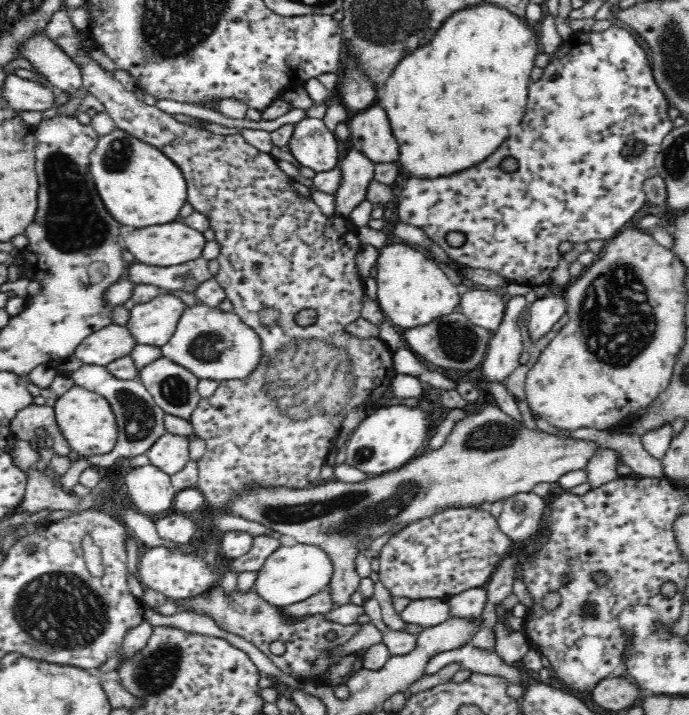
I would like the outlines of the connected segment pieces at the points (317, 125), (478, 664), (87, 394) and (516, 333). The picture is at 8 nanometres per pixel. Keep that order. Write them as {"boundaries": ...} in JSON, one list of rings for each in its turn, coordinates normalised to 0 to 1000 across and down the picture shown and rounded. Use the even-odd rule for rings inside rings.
{"boundaries":[[[[464,165],[435,168],[415,207],[437,232],[459,242],[479,241],[493,231],[493,210],[485,183]]],[[[688,901],[631,915],[621,922],[615,940],[630,943],[656,926],[663,926],[671,934],[698,945],[729,947],[739,955],[752,957],[761,962],[765,957],[763,936],[756,930],[731,924],[726,913],[717,908],[702,908]]],[[[110,538],[81,558],[77,568],[80,594],[104,632],[116,642],[128,642],[165,631],[171,611],[170,590],[158,562],[149,554]]],[[[743,414],[734,417],[734,436],[726,459],[716,464],[708,492],[700,505],[700,534],[705,550],[711,550],[714,534],[730,537],[737,526],[755,512],[755,494],[759,491],[758,464],[752,456],[766,428],[763,415]]]]}

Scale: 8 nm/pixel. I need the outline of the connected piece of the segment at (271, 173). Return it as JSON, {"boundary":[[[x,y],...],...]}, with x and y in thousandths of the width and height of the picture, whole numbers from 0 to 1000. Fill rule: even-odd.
{"boundary":[[[90,7],[77,20],[73,31],[70,31],[64,42],[64,49],[87,70],[91,70],[104,83],[107,90],[113,91],[120,109],[122,126],[131,129],[136,137],[141,137],[151,147],[155,158],[164,165],[168,179],[181,182],[186,187],[206,196],[206,199],[231,208],[232,213],[237,213],[264,239],[269,253],[271,255],[271,284],[276,285],[284,297],[292,297],[303,308],[303,319],[311,326],[311,337],[313,337],[318,344],[318,355],[313,361],[318,366],[318,376],[312,383],[312,390],[322,399],[325,407],[328,407],[328,414],[337,424],[340,436],[348,442],[354,453],[360,453],[361,457],[366,457],[366,460],[377,469],[377,478],[380,478],[380,485],[383,485],[383,503],[386,503],[386,506],[377,509],[377,515],[372,515],[369,529],[351,530],[348,534],[322,534],[309,554],[303,558],[292,558],[287,568],[284,568],[284,573],[279,576],[279,585],[276,585],[274,589],[279,592],[279,597],[282,597],[282,607],[284,611],[299,617],[300,622],[299,634],[287,643],[287,684],[290,684],[299,698],[305,701],[309,713],[318,715],[328,708],[328,702],[337,697],[337,692],[341,692],[348,684],[354,683],[357,677],[444,683],[451,678],[469,676],[470,673],[466,663],[467,653],[482,643],[486,618],[492,610],[491,604],[496,596],[496,590],[499,590],[499,585],[502,585],[502,579],[518,565],[538,565],[550,554],[554,554],[554,551],[567,548],[566,537],[569,529],[576,523],[570,508],[572,492],[569,492],[554,476],[543,476],[541,473],[520,476],[499,464],[499,456],[502,456],[502,453],[508,453],[508,450],[514,450],[514,448],[520,448],[520,445],[525,442],[528,417],[533,415],[530,389],[525,387],[522,373],[520,373],[520,355],[522,355],[522,350],[528,347],[528,341],[524,341],[520,317],[507,302],[498,303],[488,299],[473,301],[450,273],[441,274],[433,270],[424,259],[427,255],[424,249],[411,239],[406,239],[403,231],[401,231],[401,222],[398,222],[395,217],[380,214],[366,206],[360,199],[354,197],[348,186],[325,190],[258,171],[248,164],[247,159],[232,155],[225,148],[218,148],[218,145],[206,143],[194,129],[186,129],[177,116],[165,108],[163,99],[151,97],[134,81],[131,77],[132,69],[125,69],[125,64],[119,60],[119,53],[116,53],[118,43],[107,36],[102,27],[102,18],[102,13]],[[441,431],[453,431],[453,434],[459,434],[462,439],[460,450],[443,459],[427,452],[427,442],[430,442],[435,434],[441,434]],[[386,434],[395,434],[395,436],[401,439],[401,445],[395,448],[395,445],[377,439],[377,436],[385,438]],[[422,481],[431,484],[431,490],[424,495],[424,503],[421,503],[421,506],[424,506],[424,515],[409,515],[409,498],[406,498],[406,501],[401,503],[398,515],[392,517],[392,509],[395,503],[403,498],[403,492],[409,492],[415,484],[421,484]]]}

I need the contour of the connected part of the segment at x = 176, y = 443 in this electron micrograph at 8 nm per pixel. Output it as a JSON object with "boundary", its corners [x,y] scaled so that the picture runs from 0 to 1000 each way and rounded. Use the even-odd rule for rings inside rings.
{"boundary":[[[241,606],[213,634],[218,649],[250,666],[276,646],[276,615],[270,610]]]}

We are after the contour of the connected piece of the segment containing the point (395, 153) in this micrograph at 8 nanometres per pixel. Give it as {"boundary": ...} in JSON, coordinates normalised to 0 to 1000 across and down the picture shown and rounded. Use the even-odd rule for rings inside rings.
{"boundary":[[[541,147],[524,155],[509,165],[505,179],[511,207],[544,228],[575,227],[581,221],[581,204],[554,148]]]}

